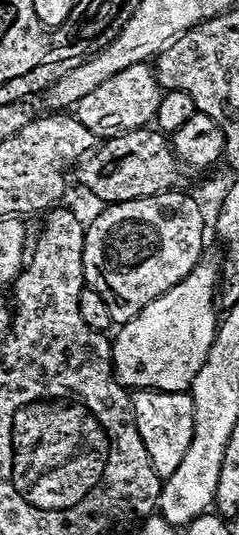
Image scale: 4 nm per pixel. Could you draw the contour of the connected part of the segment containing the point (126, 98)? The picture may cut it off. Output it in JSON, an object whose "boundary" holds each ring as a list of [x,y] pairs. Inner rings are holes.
{"boundary":[[[135,62],[123,68],[97,88],[80,98],[75,107],[75,117],[98,139],[113,138],[128,130],[140,130],[153,122],[153,114],[159,108],[162,89],[157,85],[157,76],[152,65]]]}

